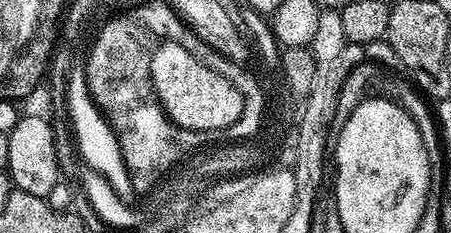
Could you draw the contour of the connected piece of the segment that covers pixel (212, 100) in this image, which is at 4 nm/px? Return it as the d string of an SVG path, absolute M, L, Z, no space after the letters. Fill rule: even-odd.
M164 41L154 46L151 54L151 74L155 94L163 105L167 116L182 129L208 131L218 129L224 131L242 115L243 96L229 79L217 75L217 71L209 71L205 63L197 63L185 47L177 47L177 43Z

